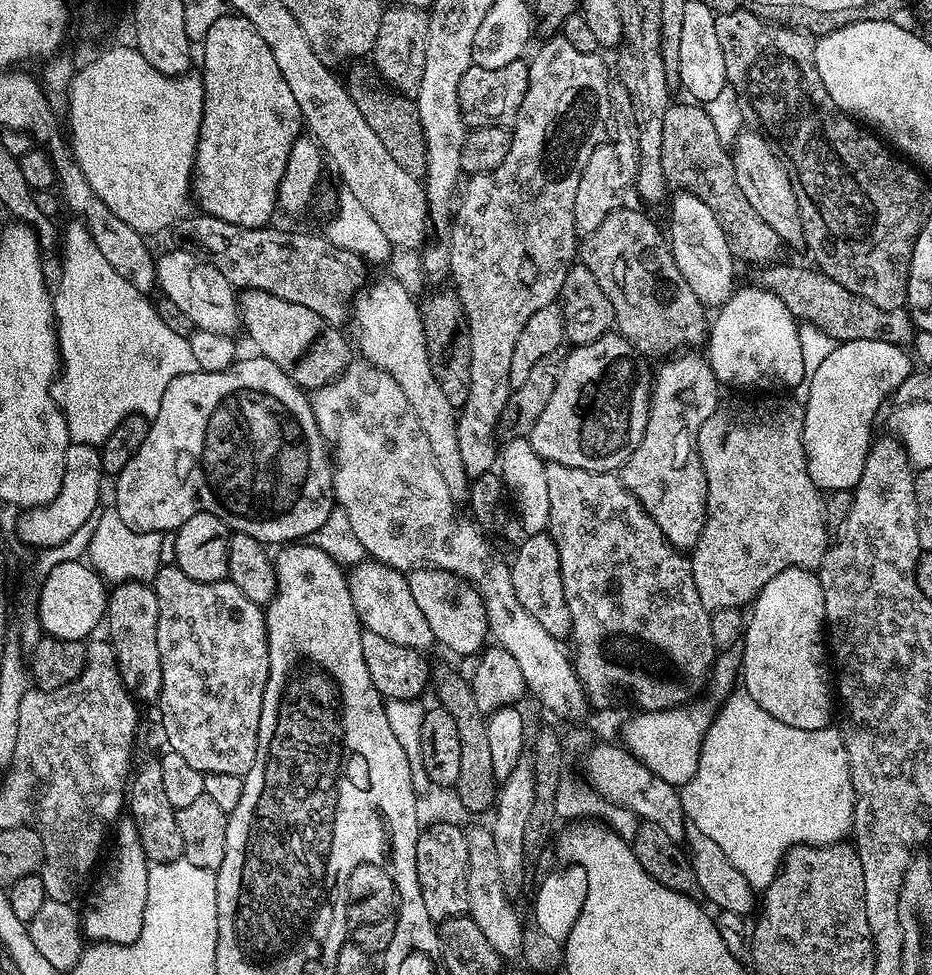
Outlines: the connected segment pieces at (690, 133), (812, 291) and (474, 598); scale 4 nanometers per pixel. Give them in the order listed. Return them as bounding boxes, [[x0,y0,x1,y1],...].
[[662,102,782,266],[758,263,914,346],[407,568,489,657]]

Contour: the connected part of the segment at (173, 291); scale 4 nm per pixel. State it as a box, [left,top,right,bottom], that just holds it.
[155,246,241,336]

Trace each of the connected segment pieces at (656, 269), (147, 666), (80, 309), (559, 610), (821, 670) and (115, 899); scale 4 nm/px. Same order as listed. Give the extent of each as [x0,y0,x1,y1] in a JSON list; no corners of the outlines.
[[578,206,710,358],[106,580,162,701],[52,222,198,446],[510,531,572,642],[742,568,834,730],[82,819,150,944]]

